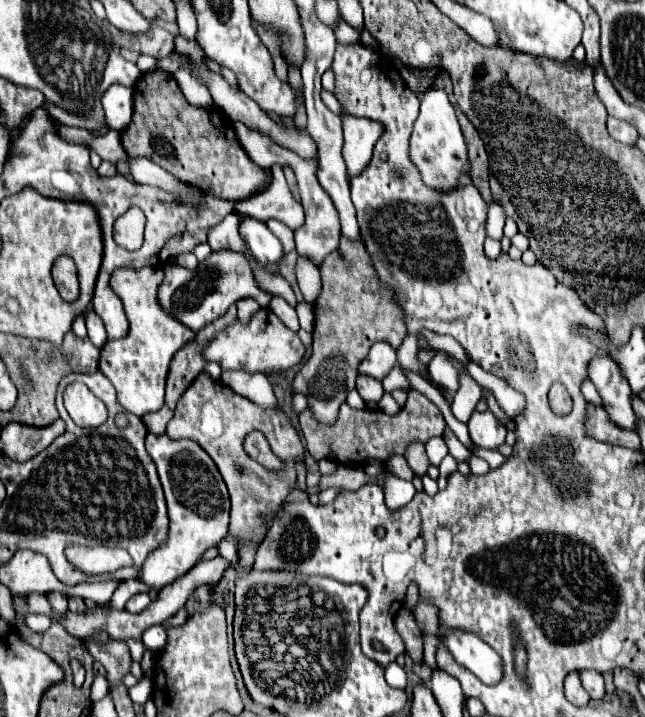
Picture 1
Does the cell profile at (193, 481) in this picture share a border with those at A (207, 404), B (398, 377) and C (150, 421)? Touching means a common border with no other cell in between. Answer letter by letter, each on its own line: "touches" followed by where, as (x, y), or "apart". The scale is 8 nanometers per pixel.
A: touches (216, 467)
B: apart
C: touches (157, 432)

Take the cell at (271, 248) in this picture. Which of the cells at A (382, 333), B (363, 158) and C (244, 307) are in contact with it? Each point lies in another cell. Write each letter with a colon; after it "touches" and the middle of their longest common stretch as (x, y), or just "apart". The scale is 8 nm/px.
A: apart
B: apart
C: apart

